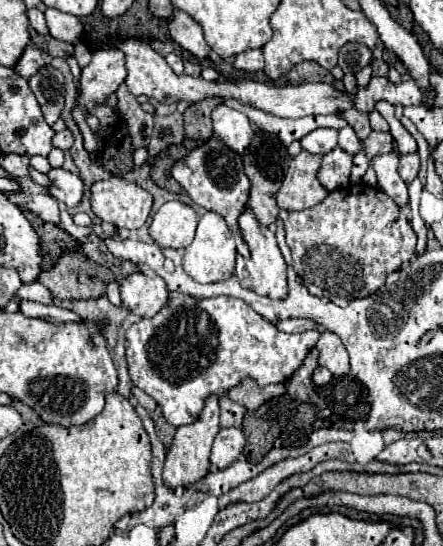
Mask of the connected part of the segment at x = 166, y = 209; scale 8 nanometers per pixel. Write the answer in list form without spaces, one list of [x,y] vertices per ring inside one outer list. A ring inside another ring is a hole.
[[[167,201],[153,215],[149,235],[161,249],[183,249],[193,241],[195,229],[197,213],[181,201]]]

